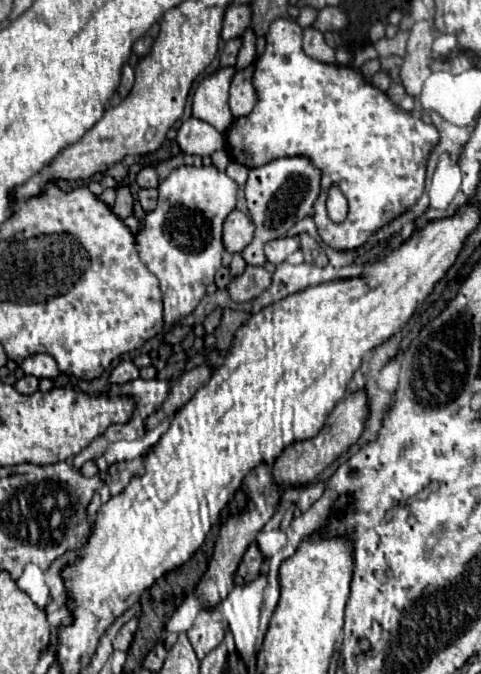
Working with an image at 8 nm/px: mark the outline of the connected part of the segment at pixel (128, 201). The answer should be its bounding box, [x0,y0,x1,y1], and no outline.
[112,184,134,220]

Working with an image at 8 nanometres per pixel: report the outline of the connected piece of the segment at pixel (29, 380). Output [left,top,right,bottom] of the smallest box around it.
[16,376,38,394]

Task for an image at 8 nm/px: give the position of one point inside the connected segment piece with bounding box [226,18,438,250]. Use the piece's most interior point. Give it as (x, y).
(377, 155)

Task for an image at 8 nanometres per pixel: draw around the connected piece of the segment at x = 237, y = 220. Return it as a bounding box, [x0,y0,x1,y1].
[224,210,254,252]

